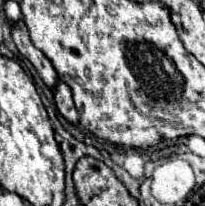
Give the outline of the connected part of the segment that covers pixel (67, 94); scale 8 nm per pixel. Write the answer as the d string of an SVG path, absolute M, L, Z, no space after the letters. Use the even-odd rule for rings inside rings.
M58 80L58 88L54 88L54 100L56 100L56 106L60 110L60 114L72 122L72 124L78 124L78 112L74 108L74 100L72 100L72 92L70 92L70 86L62 80Z

